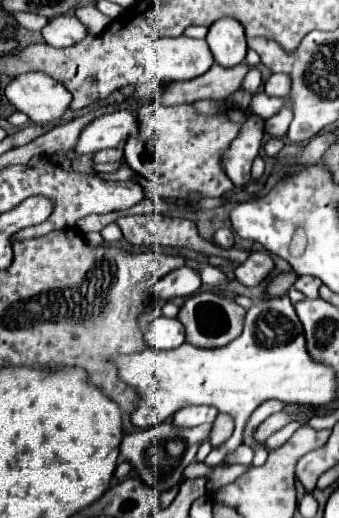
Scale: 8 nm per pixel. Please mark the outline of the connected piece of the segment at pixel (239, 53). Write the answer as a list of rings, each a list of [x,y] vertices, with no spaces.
[[[231,17],[217,19],[215,25],[209,27],[207,43],[215,61],[223,67],[235,67],[245,61],[247,43],[245,43],[245,29],[239,21]]]

